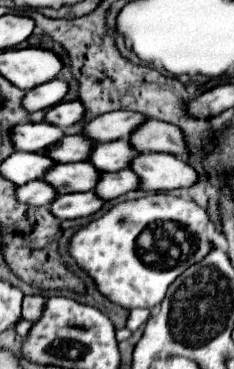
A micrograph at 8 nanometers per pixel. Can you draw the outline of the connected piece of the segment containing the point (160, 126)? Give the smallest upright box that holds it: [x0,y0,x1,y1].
[130,120,188,158]

